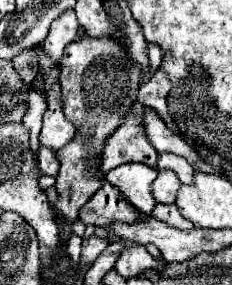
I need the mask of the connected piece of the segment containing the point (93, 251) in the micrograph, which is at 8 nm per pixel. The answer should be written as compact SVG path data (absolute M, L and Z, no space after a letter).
M90 237L90 239L84 239L82 241L82 257L80 257L80 263L82 265L92 265L96 261L96 257L104 251L104 247L108 245L106 239L98 239L98 237Z

